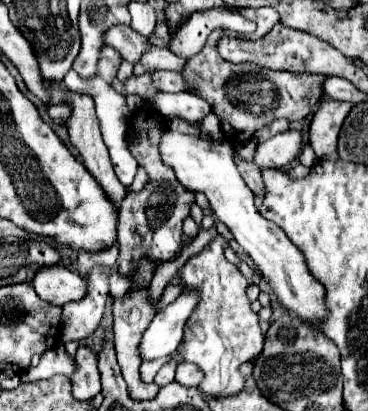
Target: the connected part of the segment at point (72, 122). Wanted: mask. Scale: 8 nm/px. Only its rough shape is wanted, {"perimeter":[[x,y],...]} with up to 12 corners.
{"perimeter":[[70,91],[72,147],[114,207],[126,197],[92,95]]}

